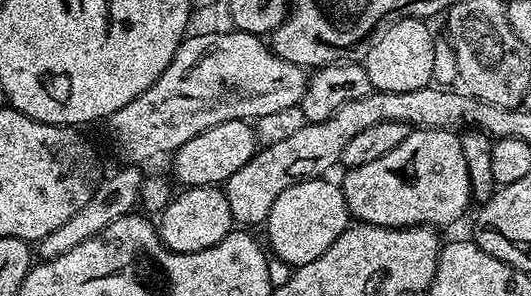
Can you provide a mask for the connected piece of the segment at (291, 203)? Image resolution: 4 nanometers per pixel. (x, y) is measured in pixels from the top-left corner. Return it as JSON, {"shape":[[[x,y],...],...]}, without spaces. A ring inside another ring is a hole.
{"shape":[[[326,177],[302,179],[284,189],[284,193],[272,201],[272,209],[264,224],[265,242],[268,247],[270,242],[269,250],[273,258],[282,259],[291,269],[308,265],[308,261],[316,261],[316,257],[320,257],[320,253],[324,253],[324,249],[328,249],[351,222],[352,216],[341,186],[328,180]]]}

